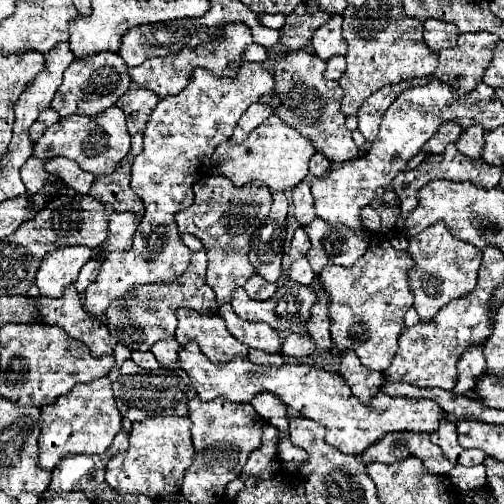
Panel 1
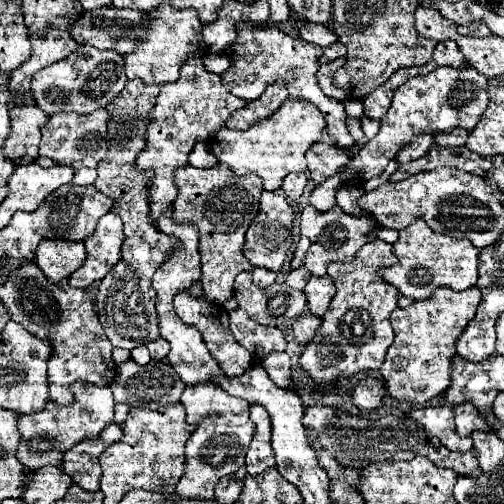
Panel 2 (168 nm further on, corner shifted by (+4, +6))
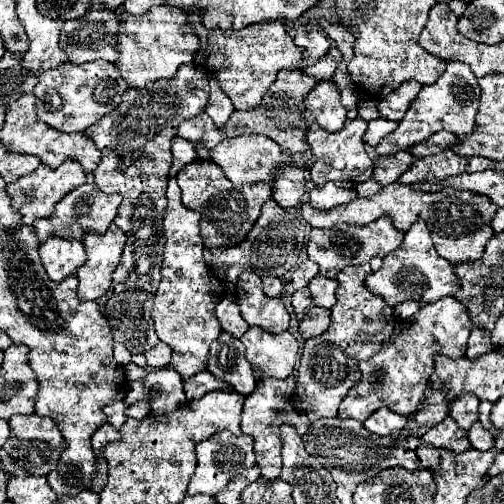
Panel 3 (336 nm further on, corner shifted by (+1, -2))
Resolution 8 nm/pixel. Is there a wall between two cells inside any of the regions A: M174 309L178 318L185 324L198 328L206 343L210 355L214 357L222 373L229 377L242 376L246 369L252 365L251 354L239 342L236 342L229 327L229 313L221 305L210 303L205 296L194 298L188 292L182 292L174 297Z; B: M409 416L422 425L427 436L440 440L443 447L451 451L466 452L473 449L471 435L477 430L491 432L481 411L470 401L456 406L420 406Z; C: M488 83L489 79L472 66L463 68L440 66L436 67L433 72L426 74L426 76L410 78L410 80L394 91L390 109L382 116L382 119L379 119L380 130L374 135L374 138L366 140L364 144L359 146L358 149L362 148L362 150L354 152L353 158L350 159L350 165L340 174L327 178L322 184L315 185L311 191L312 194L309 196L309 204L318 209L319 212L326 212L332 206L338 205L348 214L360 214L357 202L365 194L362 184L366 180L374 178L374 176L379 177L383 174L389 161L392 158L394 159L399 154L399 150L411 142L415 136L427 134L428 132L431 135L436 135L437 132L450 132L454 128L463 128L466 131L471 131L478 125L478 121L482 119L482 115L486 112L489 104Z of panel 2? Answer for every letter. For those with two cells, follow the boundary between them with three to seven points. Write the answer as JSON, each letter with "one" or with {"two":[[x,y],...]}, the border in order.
{"A":"one","B":{"two":[[452,406],[455,430],[460,435],[470,436]]},"C":{"two":[[361,186],[359,184],[340,185],[334,193],[335,204]]}}

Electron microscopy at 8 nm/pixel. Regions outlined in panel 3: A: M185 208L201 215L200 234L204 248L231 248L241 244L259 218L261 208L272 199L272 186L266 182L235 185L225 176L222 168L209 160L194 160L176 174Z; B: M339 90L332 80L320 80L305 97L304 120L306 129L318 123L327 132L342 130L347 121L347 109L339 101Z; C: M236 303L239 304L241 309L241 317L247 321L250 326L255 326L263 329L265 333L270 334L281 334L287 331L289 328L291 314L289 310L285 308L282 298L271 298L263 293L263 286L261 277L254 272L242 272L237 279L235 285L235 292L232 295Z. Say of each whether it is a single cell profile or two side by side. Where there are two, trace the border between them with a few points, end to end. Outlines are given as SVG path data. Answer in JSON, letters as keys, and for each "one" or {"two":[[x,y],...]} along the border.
{"A":"one","B":"one","C":"one"}

